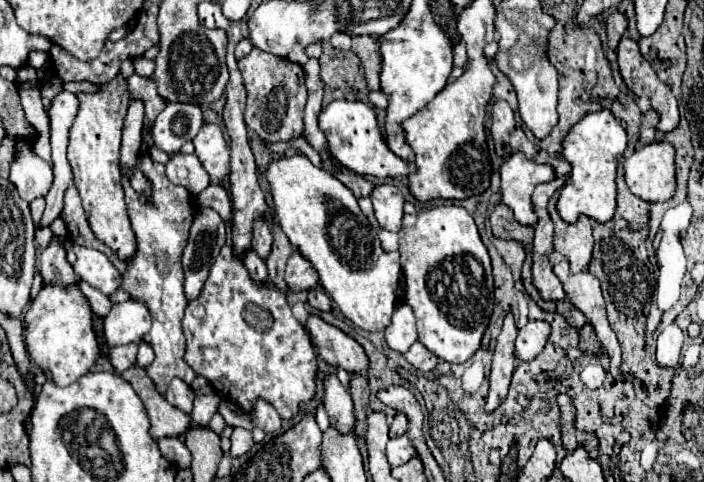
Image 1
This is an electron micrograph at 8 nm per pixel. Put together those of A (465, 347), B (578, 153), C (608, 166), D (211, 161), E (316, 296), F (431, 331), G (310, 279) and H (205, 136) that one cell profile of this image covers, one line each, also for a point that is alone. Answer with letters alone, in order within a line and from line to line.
A F
B C
D H
E
G

